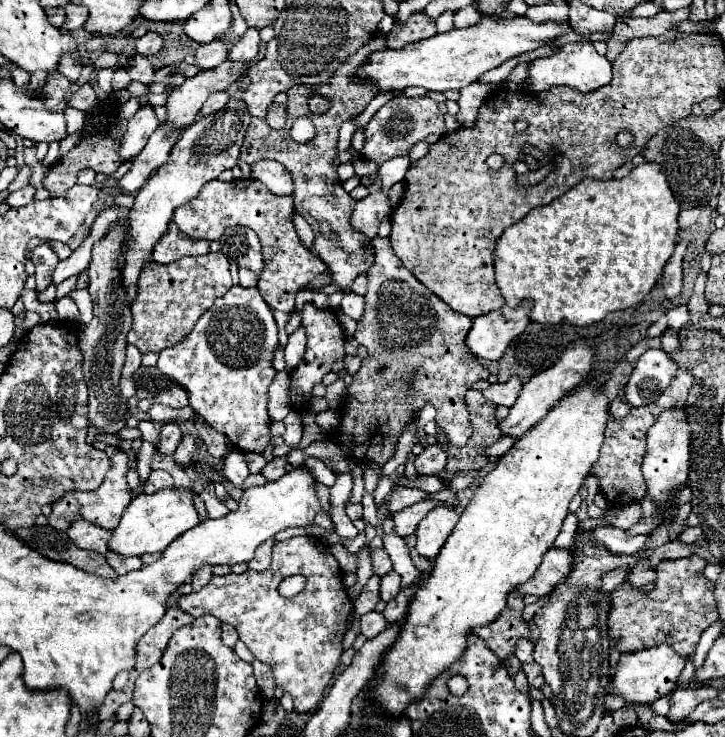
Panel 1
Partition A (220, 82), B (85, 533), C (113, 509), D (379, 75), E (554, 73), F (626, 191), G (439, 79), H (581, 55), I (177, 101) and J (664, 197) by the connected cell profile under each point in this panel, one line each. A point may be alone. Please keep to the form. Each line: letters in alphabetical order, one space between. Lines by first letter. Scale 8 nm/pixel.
A I
B
C
D G
E H
F J

